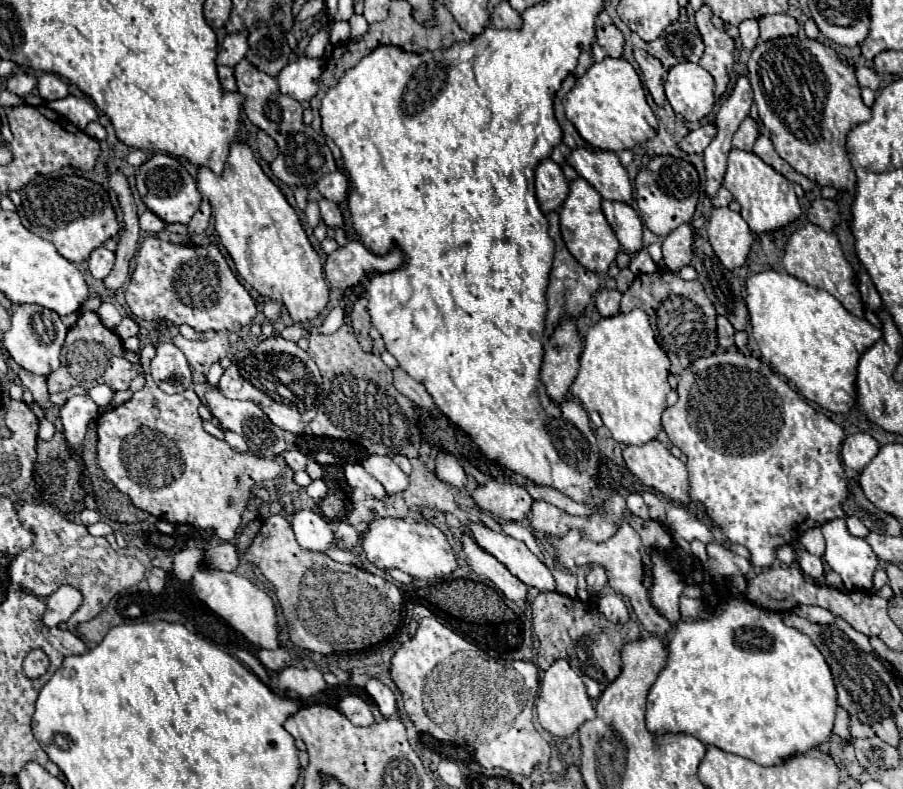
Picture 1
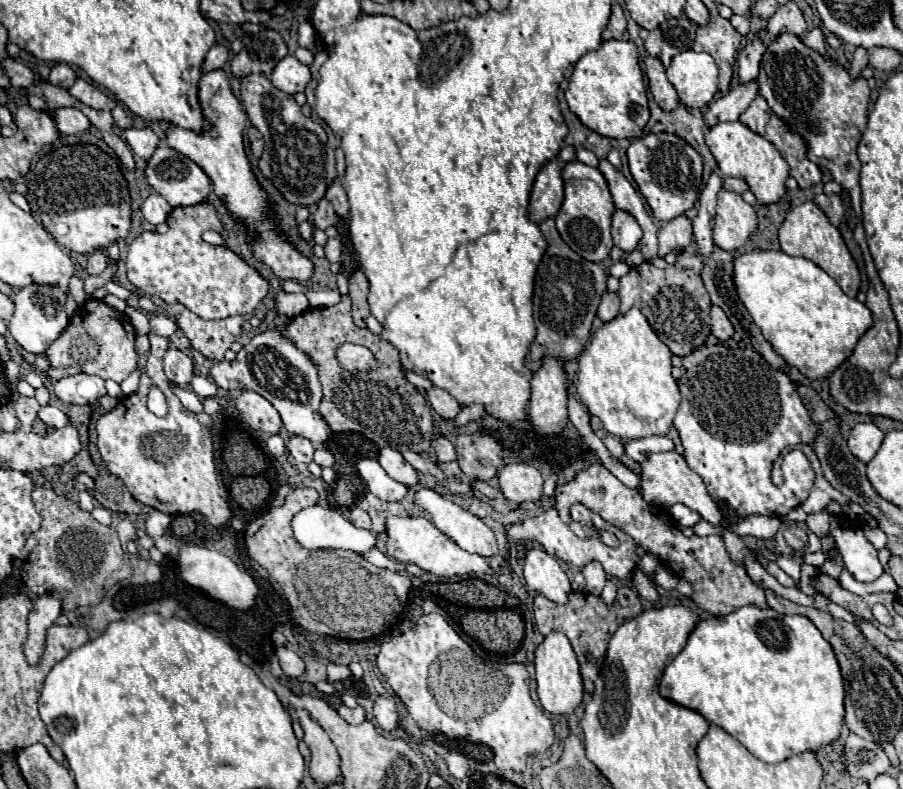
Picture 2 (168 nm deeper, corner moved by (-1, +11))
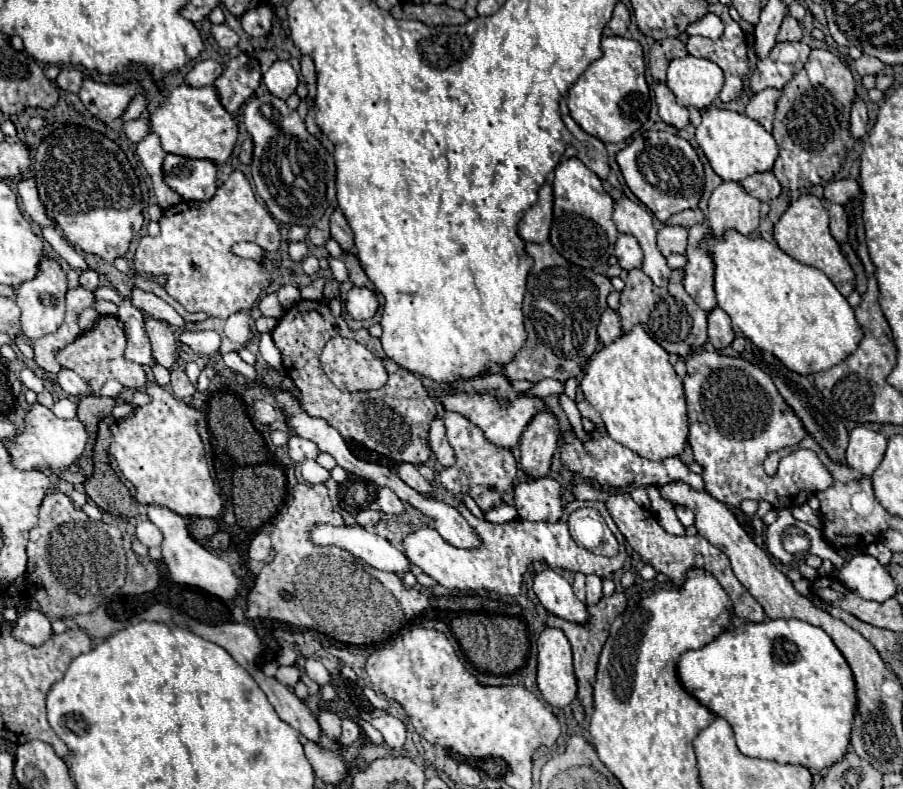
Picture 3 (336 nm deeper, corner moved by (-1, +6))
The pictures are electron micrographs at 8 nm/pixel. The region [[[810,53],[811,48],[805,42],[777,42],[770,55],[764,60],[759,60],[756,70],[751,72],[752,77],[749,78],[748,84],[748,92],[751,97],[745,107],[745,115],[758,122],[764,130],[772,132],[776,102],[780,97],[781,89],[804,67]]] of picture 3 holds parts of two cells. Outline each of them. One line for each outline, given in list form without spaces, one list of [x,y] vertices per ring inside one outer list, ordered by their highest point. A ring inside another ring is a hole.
[[[777,42],[764,60],[759,60],[749,78],[748,92],[756,95],[766,88],[781,90],[804,67],[811,48],[805,42]]]
[[[766,88],[756,95],[751,95],[750,102],[745,107],[745,115],[758,122],[764,130],[772,132],[773,120],[776,112],[776,102],[781,90]]]

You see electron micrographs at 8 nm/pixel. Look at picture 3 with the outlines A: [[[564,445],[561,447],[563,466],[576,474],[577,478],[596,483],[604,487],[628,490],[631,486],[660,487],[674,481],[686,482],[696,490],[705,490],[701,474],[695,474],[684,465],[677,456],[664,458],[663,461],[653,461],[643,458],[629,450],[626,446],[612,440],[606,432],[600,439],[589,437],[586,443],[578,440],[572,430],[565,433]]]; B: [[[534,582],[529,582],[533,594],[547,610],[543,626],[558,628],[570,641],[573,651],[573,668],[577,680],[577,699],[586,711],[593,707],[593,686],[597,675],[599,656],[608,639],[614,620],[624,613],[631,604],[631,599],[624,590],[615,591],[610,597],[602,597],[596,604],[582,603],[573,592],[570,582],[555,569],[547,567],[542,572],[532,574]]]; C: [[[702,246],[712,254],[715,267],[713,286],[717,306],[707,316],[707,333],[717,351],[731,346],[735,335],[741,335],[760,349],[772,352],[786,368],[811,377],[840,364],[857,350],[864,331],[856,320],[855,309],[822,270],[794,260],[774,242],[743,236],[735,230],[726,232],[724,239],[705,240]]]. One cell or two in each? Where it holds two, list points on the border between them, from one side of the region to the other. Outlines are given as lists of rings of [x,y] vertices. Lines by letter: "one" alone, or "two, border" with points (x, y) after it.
A: one
B: two, border (587, 605), (586, 611), (588, 616), (582, 623), (569, 621), (550, 612), (547, 613)
C: two, border (717, 306), (728, 316), (731, 328), (735, 334)

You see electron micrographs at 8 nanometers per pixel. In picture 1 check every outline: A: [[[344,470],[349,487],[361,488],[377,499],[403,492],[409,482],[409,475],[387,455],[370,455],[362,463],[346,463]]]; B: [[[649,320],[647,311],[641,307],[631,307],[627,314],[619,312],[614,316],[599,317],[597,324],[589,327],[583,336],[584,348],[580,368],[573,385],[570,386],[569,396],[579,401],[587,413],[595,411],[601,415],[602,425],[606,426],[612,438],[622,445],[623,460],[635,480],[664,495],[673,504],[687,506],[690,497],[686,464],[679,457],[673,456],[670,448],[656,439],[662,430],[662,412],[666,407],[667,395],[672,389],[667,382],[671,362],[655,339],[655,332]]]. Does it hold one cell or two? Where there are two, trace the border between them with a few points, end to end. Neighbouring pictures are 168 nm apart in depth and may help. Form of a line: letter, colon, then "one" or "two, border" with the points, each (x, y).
A: two, border (361, 463), (382, 486), (386, 494)
B: two, border (655, 439), (653, 438), (642, 444), (627, 443), (622, 445)

